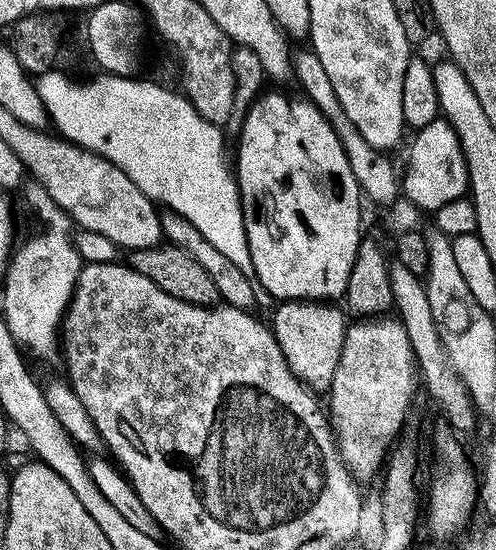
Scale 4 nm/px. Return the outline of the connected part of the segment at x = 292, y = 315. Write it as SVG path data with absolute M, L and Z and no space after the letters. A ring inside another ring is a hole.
M283 299L277 306L274 311L272 330L284 353L284 361L288 361L288 369L292 369L295 377L315 392L325 392L332 381L336 365L339 364L341 347L344 345L348 326L347 312L333 302L316 299Z

